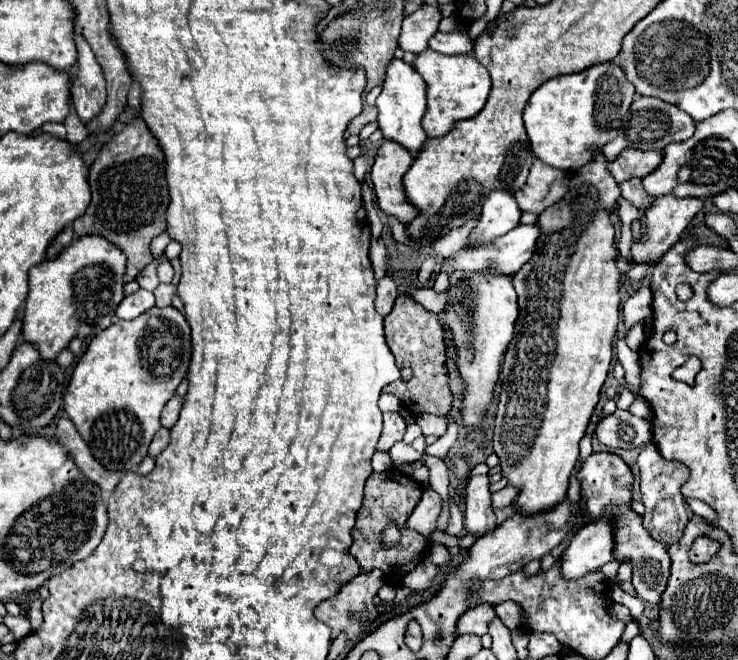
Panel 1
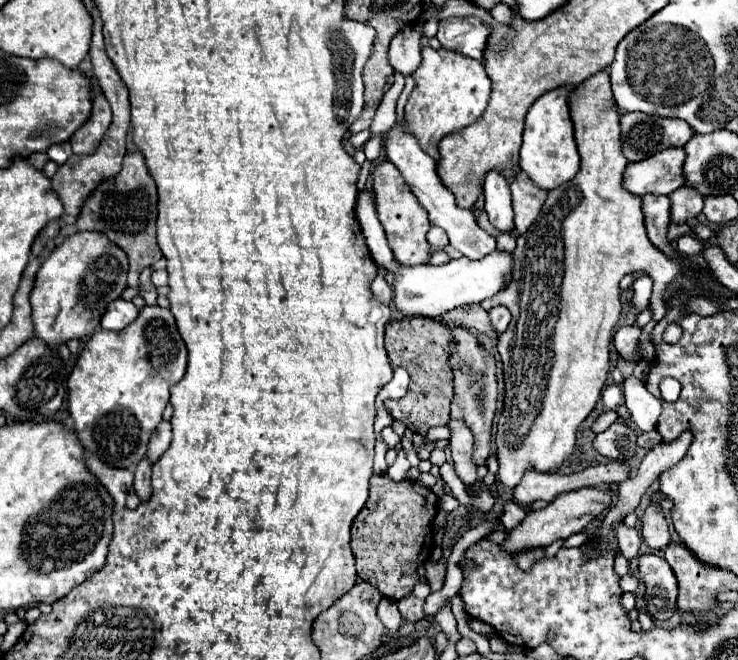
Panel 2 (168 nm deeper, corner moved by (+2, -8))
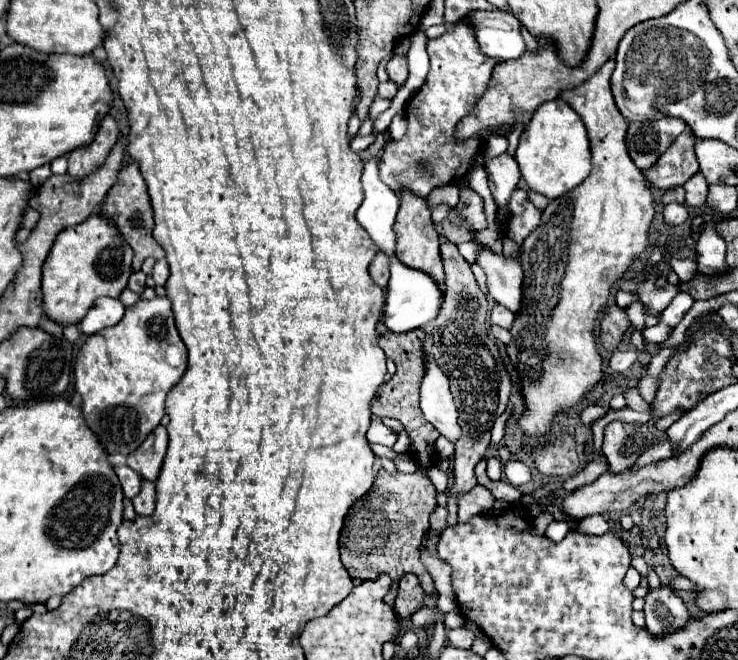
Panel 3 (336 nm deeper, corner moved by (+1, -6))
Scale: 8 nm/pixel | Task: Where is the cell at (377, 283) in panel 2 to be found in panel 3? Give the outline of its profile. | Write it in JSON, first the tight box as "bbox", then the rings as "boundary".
{"bbox":[370,254,390,288],"boundary":[[[378,254],[378,258],[372,262],[370,276],[372,276],[374,284],[378,284],[380,288],[386,288],[390,274],[388,274],[388,258],[384,258],[384,254]]]}

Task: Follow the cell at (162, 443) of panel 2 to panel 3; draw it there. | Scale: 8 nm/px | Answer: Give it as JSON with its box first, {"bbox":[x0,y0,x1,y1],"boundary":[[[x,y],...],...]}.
{"bbox":[128,424,168,480],"boundary":[[[160,424],[140,446],[128,456],[128,466],[146,480],[156,480],[168,446],[168,432]]]}

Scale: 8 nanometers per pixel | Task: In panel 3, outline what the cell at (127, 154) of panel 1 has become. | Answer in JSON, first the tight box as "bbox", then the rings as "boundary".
{"bbox":[100,162,164,272],"boundary":[[[136,162],[126,164],[120,174],[118,174],[118,182],[112,186],[112,190],[106,194],[106,200],[100,206],[100,214],[106,216],[116,228],[118,232],[124,236],[124,240],[132,246],[134,250],[134,262],[132,262],[132,270],[138,272],[142,262],[152,256],[156,260],[164,258],[164,250],[160,248],[160,244],[152,238],[152,226],[154,226],[154,212],[152,212],[152,204],[150,204],[150,196],[146,190],[146,182],[140,174],[140,168]]]}

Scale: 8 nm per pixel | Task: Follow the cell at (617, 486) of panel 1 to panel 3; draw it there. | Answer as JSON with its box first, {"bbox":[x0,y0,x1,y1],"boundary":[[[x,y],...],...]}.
{"bbox":[644,584,690,634],"boundary":[[[670,584],[650,588],[644,600],[646,628],[650,634],[668,634],[674,628],[684,626],[684,622],[690,618],[684,602],[674,594]]]}

